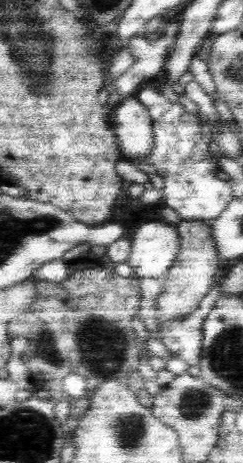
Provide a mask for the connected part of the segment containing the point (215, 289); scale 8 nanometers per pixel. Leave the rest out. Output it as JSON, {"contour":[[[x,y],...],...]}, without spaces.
{"contour":[[[214,283],[206,297],[202,298],[196,310],[187,316],[174,318],[171,322],[166,322],[158,331],[161,340],[166,343],[166,347],[172,353],[178,353],[178,356],[190,365],[196,365],[200,361],[203,319],[206,319],[212,305],[216,303],[216,299],[220,295],[222,295],[222,286]]]}

